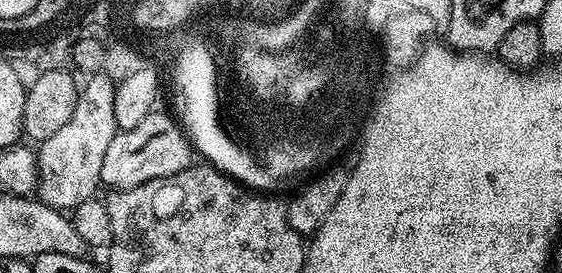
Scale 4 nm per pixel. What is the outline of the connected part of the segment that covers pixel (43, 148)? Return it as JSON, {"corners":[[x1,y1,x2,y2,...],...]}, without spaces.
{"corners":[[93,79,80,90,73,117,53,133,53,137,38,144,37,195,51,207,73,209,81,201,92,198,100,190,101,161,105,149,117,134,113,117,116,84,105,79]]}

